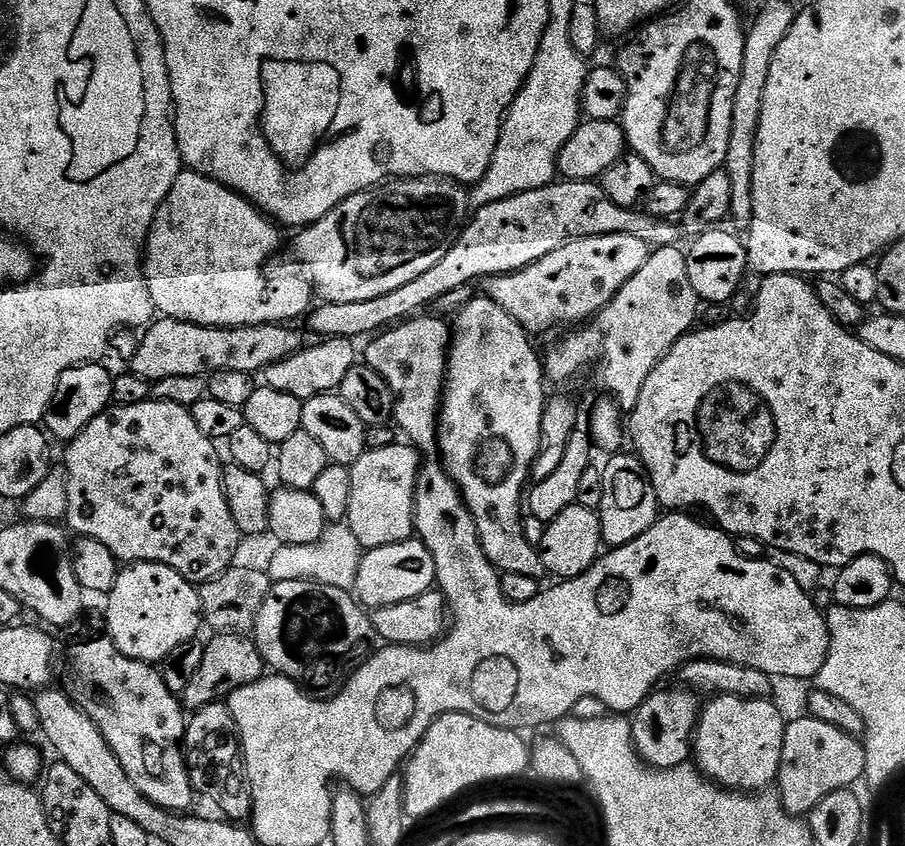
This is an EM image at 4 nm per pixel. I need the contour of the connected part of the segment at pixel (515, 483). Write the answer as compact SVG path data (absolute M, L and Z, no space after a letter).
M480 294L477 300L470 301L457 314L456 324L454 320L451 329L452 343L448 350L448 379L444 382L444 403L440 406L440 423L438 425L438 448L441 453L444 451L444 456L442 455L443 463L460 486L460 493L464 495L464 505L468 507L474 518L474 526L478 530L480 545L488 561L501 573L509 572L510 574L526 574L537 578L543 577L545 570L542 566L540 549L530 546L530 542L526 542L522 519L522 501L526 496L526 485L532 475L532 464L540 452L540 431L542 430L542 414L544 413L544 401L546 399L546 391L544 392L546 373L541 353L536 353L536 348L532 345L533 337L530 333L510 314L506 314L506 310L502 310L502 306L498 306L484 294Z

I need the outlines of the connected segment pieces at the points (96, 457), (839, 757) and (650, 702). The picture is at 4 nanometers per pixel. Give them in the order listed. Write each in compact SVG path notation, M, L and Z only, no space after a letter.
M149 398L146 402L138 402L134 406L109 407L108 411L98 414L82 434L78 434L73 440L67 441L64 452L62 467L68 474L68 489L70 490L70 506L66 517L66 524L77 537L89 536L91 540L102 542L116 555L120 562L139 562L141 564L165 564L170 566L182 578L186 578L190 583L201 586L208 580L220 576L228 568L233 566L233 558L241 539L238 526L234 522L234 514L230 514L230 506L226 502L224 493L224 469L225 465L220 464L220 456L216 453L217 445L202 430L198 430L198 425L194 423L191 411L174 402L165 400L153 400Z
M801 715L801 720L787 721L782 742L782 762L778 777L780 805L790 816L807 817L808 813L834 790L852 788L859 776L865 775L864 746L857 737L830 726L830 722Z
M683 686L675 687L669 692L653 692L641 702L631 717L636 753L650 768L673 768L690 760L690 745L694 740L696 725L700 723L702 700L695 691Z

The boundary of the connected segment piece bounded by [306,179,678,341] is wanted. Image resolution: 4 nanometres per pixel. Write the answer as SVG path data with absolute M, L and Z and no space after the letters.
M561 179L538 190L523 192L502 202L490 202L490 206L475 209L462 231L453 239L452 248L442 262L438 262L438 266L430 266L426 274L418 274L418 278L406 282L406 286L398 286L398 290L390 290L390 294L382 294L382 298L370 298L370 302L317 303L306 323L320 338L337 336L350 341L355 341L356 336L368 338L397 322L423 313L427 304L475 280L483 281L522 270L571 240L606 234L630 234L634 238L642 238L649 249L655 250L673 247L677 243L676 232L678 236L677 225L672 220L659 220L649 212L623 208L610 202L599 183Z

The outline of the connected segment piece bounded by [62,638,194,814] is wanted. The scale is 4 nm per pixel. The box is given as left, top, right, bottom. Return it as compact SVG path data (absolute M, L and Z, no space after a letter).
M110 638L103 639L88 640L69 650L63 691L102 730L110 750L122 762L122 770L143 796L167 812L187 813L194 789L182 747L185 709L153 665L123 656Z

